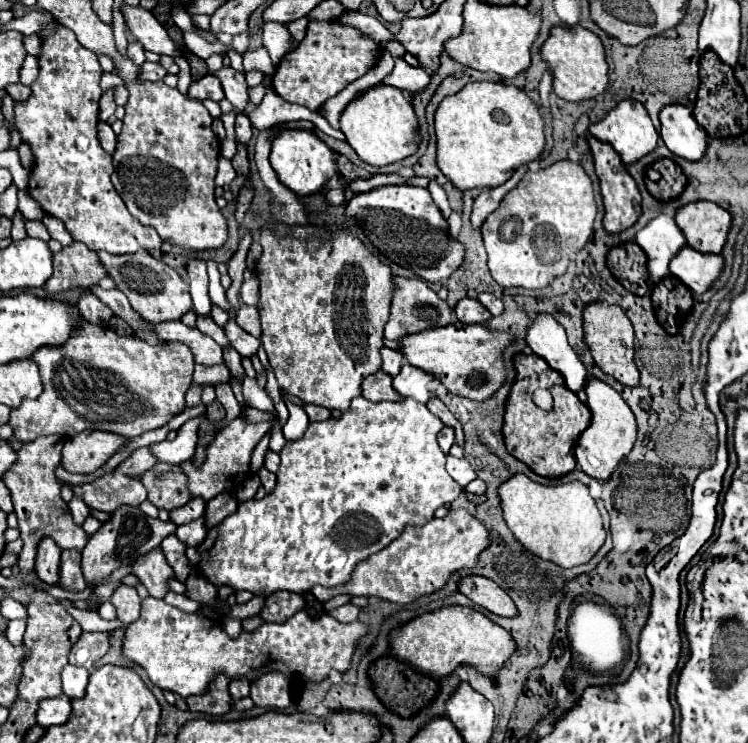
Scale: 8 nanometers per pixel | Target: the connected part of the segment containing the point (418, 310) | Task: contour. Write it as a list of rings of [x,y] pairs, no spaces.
[[[395,277],[395,285],[397,285],[397,293],[393,297],[389,323],[385,325],[385,337],[387,339],[401,341],[407,335],[415,335],[415,333],[421,333],[421,331],[433,329],[433,327],[445,327],[445,325],[455,321],[453,309],[447,305],[447,301],[439,299],[437,293],[427,287],[425,281]]]

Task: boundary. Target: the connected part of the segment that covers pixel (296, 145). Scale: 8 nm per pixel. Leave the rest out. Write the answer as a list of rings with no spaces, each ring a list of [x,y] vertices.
[[[285,129],[277,135],[271,149],[271,165],[279,181],[301,197],[321,191],[337,173],[333,163],[333,151],[321,139],[317,139],[317,135],[301,129]]]

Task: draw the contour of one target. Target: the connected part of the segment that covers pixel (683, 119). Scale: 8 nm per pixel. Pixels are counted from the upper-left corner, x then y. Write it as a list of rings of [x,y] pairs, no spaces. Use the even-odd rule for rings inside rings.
[[[669,105],[661,111],[661,139],[667,149],[687,161],[699,161],[707,151],[707,133],[685,105]]]

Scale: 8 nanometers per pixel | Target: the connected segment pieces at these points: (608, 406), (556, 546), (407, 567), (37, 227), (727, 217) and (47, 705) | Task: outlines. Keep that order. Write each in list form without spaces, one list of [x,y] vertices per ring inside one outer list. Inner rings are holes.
[[[591,379],[589,385],[585,387],[585,393],[587,393],[587,405],[589,405],[593,417],[591,417],[589,429],[585,429],[585,433],[579,437],[579,443],[575,449],[577,467],[597,481],[609,481],[613,471],[631,453],[631,449],[635,445],[637,423],[635,423],[635,417],[633,417],[629,405],[607,383],[599,381],[599,379]]]
[[[519,473],[501,485],[499,495],[503,501],[503,517],[507,527],[529,553],[537,553],[537,557],[545,561],[565,569],[577,567],[591,561],[591,557],[605,543],[605,529],[599,509],[589,495],[589,489],[579,481],[559,487],[545,487]]]
[[[449,509],[443,519],[433,519],[427,525],[409,525],[397,541],[387,545],[369,561],[357,565],[353,573],[353,581],[343,585],[341,589],[329,589],[315,585],[311,593],[317,601],[325,603],[335,595],[349,593],[349,595],[367,595],[367,597],[381,597],[393,603],[413,603],[419,597],[431,595],[443,589],[449,577],[459,569],[469,569],[477,565],[479,553],[491,545],[491,533],[487,527],[475,517],[475,513],[467,509]]]
[[[25,219],[25,231],[27,231],[27,235],[39,237],[43,241],[49,241],[51,239],[51,235],[47,233],[47,229],[45,229],[45,225],[41,221],[27,221]]]
[[[699,201],[679,209],[675,221],[685,233],[689,247],[701,253],[715,253],[715,255],[723,251],[731,229],[731,213],[727,209],[715,203]]]
[[[59,695],[49,701],[41,701],[41,713],[37,713],[37,723],[43,727],[63,725],[71,717],[71,699]]]

